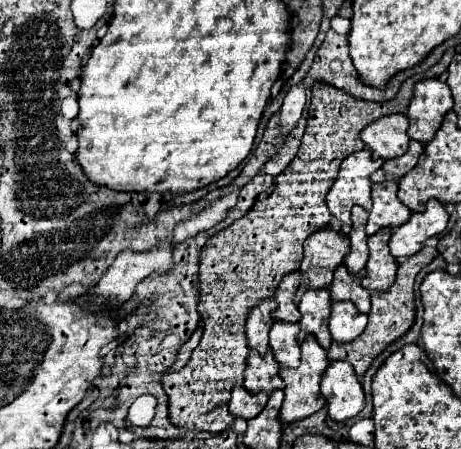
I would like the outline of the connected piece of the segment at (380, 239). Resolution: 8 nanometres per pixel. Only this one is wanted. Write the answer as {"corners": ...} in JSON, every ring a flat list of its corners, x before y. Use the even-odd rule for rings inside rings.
{"corners":[[389,227,377,231,369,237,369,261,367,261,367,277,361,285,369,291,389,291,397,275,397,261,389,251,389,239,393,231]]}

